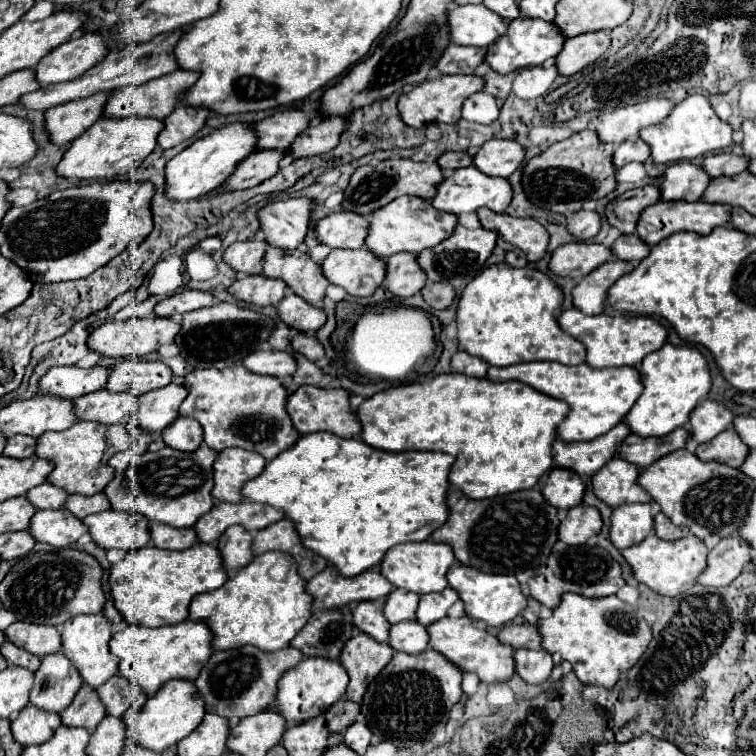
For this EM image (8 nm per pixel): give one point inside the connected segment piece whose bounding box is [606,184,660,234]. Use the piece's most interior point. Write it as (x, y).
(624, 211)

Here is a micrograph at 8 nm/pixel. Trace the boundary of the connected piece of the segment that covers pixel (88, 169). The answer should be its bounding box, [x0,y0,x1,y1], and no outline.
[58,116,164,180]

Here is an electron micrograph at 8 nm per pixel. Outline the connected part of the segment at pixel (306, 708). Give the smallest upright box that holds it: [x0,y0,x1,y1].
[274,658,348,726]

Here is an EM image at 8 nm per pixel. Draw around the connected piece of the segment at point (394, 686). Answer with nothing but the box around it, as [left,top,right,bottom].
[360,648,462,748]

